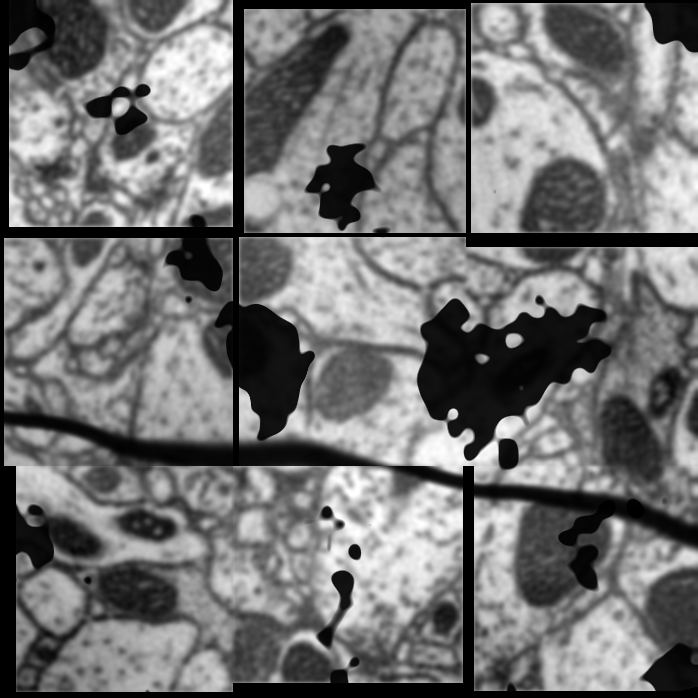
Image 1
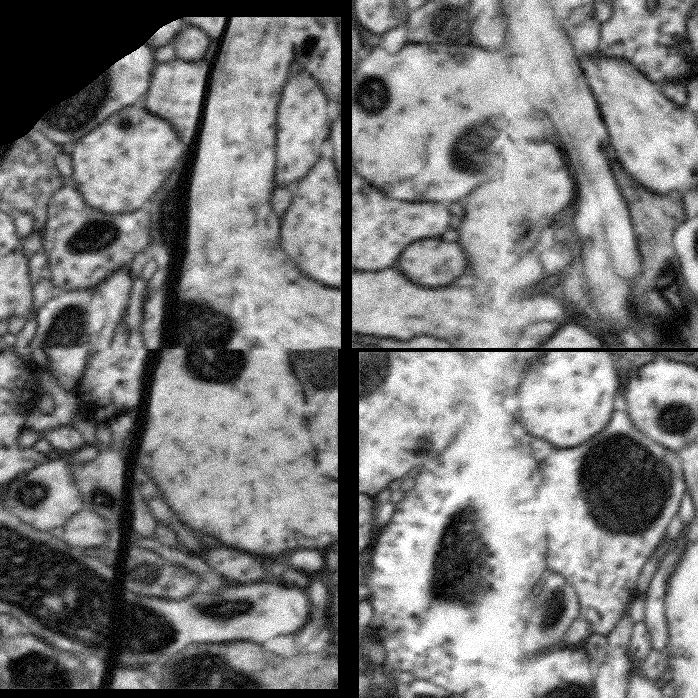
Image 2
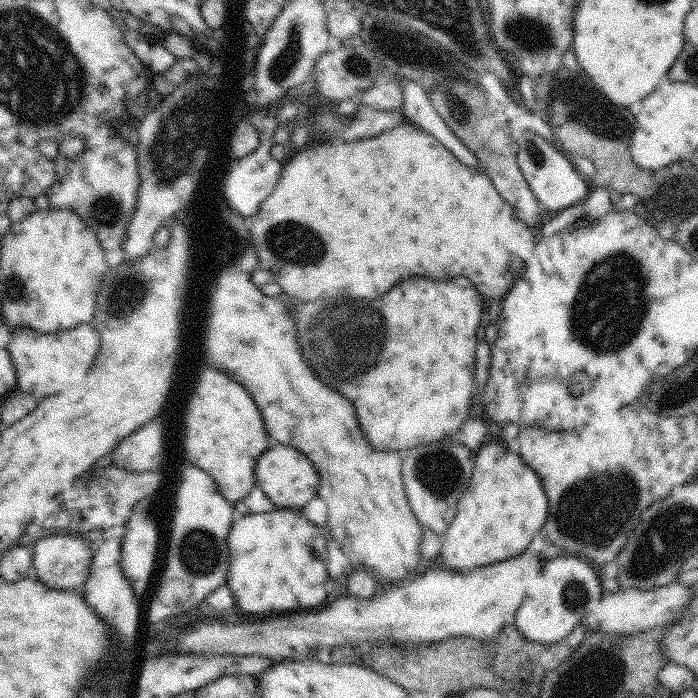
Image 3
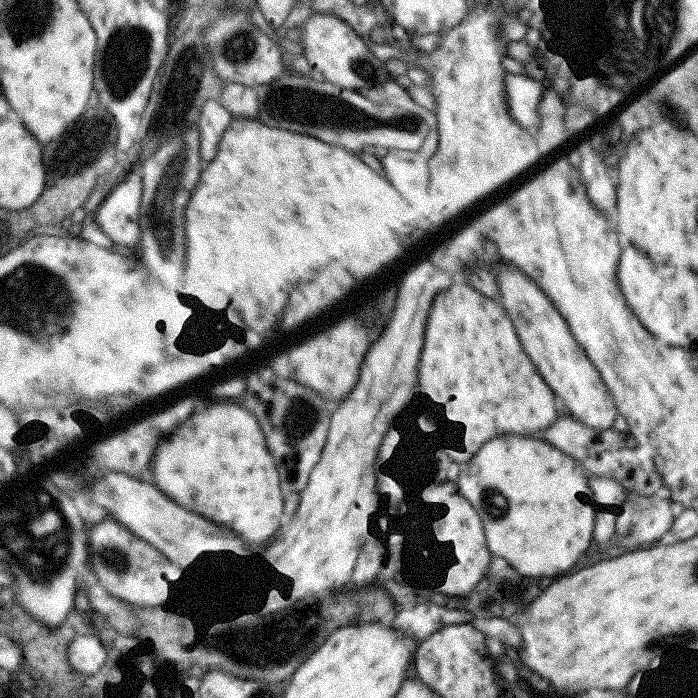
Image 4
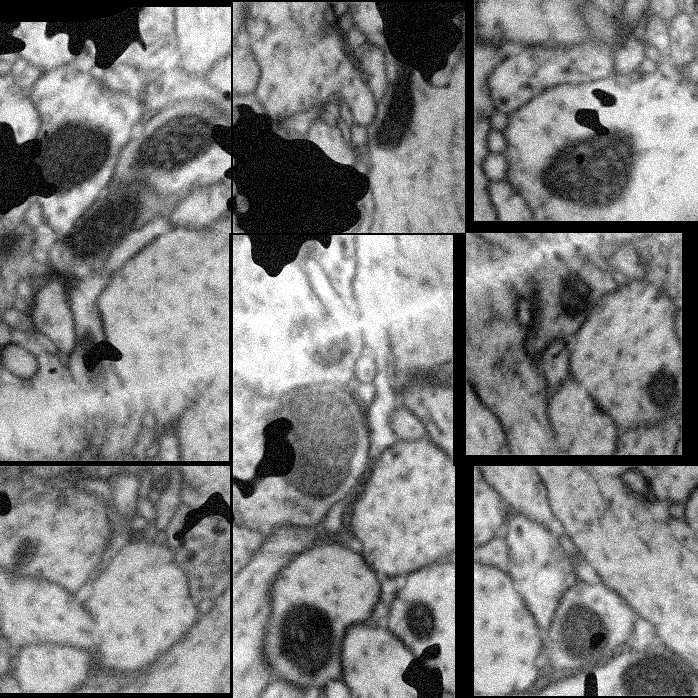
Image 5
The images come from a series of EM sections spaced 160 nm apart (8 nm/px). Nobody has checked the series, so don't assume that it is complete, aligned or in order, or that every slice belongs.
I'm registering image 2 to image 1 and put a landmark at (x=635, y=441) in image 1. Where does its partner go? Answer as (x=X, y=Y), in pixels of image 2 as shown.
(x=642, y=293)

